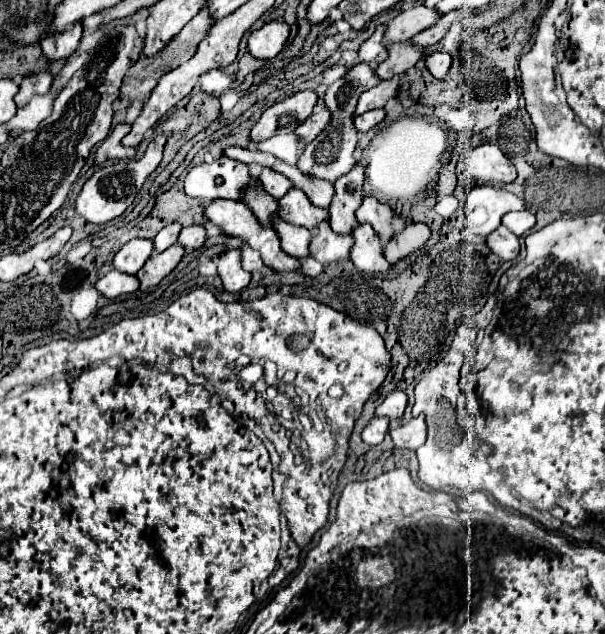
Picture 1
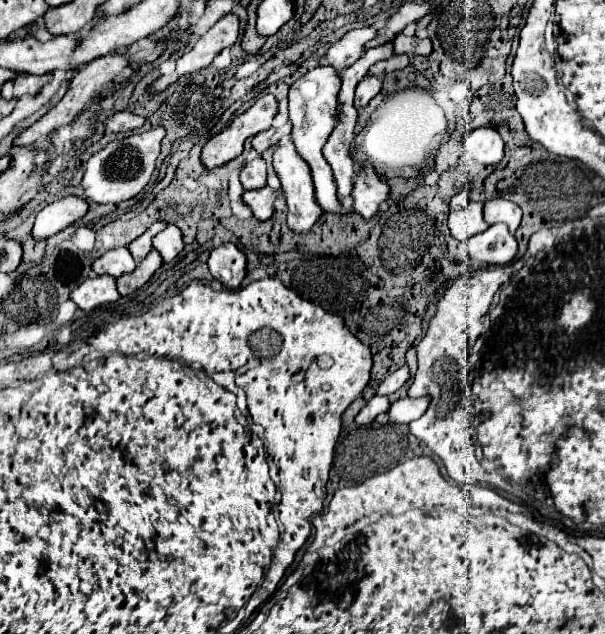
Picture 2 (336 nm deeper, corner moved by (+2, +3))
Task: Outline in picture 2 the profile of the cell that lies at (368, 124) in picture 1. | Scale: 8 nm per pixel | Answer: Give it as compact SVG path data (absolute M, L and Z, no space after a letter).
M366 76L366 78L358 84L358 88L356 88L356 98L354 98L356 108L368 106L368 102L370 102L376 94L380 94L380 90L382 90L382 82L380 82L376 76Z

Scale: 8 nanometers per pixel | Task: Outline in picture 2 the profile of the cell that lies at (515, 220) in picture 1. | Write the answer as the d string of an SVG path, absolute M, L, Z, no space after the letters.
M496 198L496 200L490 200L484 204L484 220L488 224L498 224L498 222L504 222L510 232L514 234L520 226L520 220L522 220L522 210L518 204L510 202L510 200L504 200L504 198Z

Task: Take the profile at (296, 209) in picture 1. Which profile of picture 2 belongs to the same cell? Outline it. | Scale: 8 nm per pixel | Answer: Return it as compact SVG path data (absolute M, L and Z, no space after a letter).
M270 186L258 188L258 190L248 190L242 194L242 200L250 206L250 210L254 212L254 216L258 220L268 220L274 214L274 200L276 200L278 192L272 190Z

